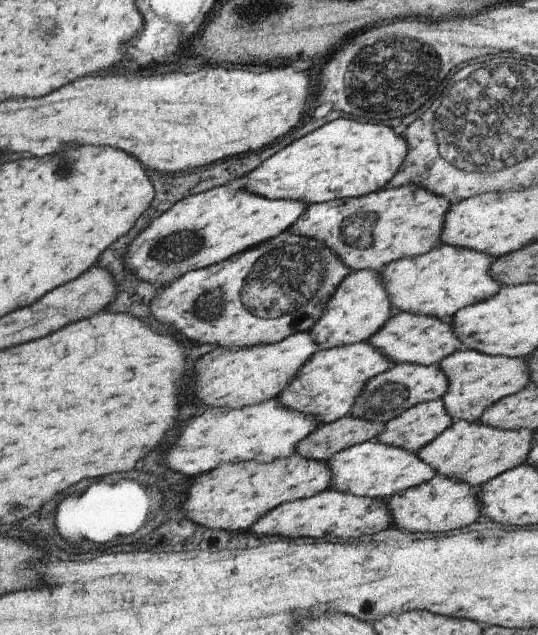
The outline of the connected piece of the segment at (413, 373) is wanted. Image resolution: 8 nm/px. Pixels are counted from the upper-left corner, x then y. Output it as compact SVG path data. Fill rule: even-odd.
M392 364L389 368L364 381L359 393L354 397L348 409L348 415L354 418L384 424L399 412L415 404L440 398L446 390L445 374L438 365L431 364Z

